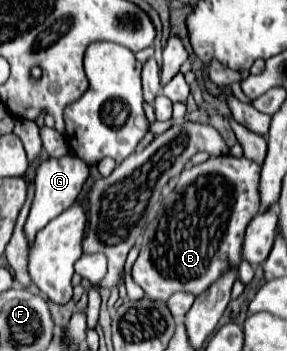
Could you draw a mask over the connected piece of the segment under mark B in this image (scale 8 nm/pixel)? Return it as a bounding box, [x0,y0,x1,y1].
[132,156,260,302]

